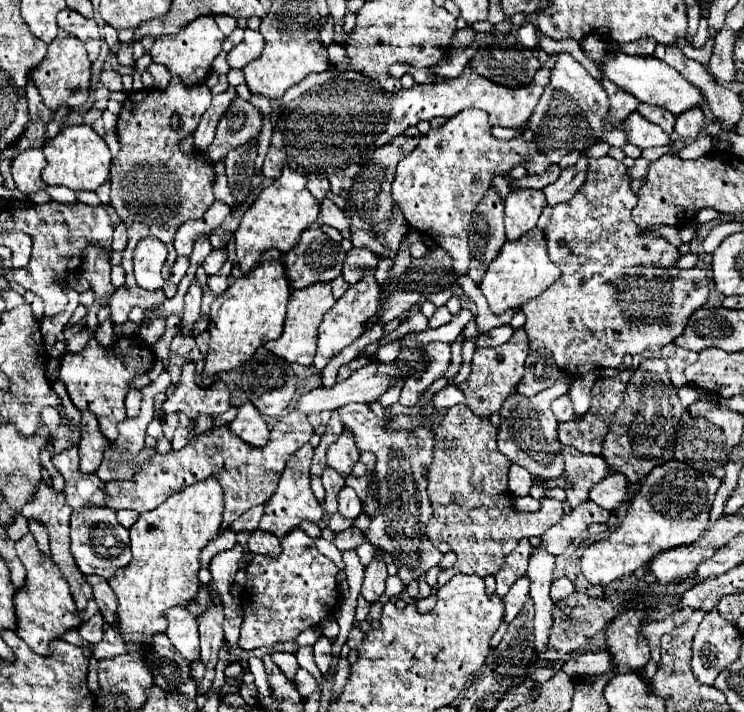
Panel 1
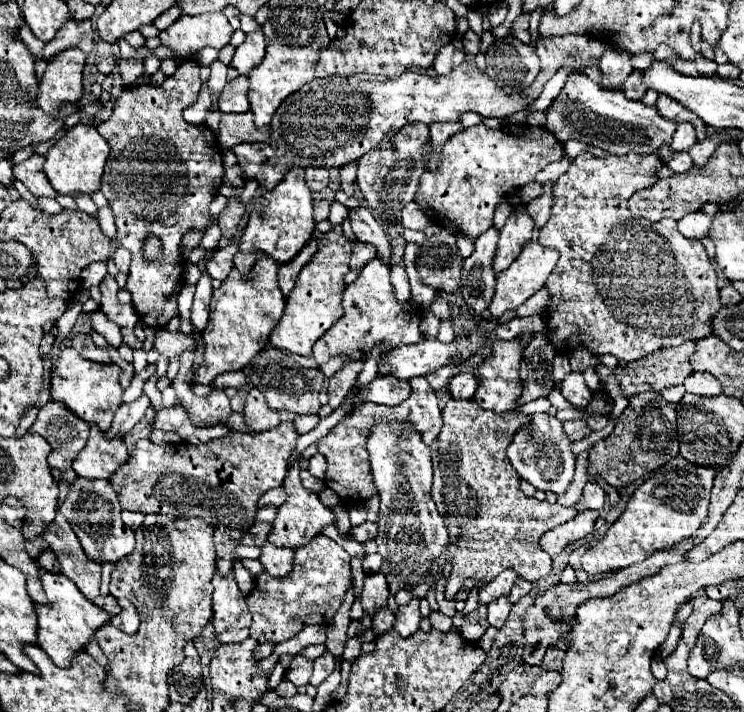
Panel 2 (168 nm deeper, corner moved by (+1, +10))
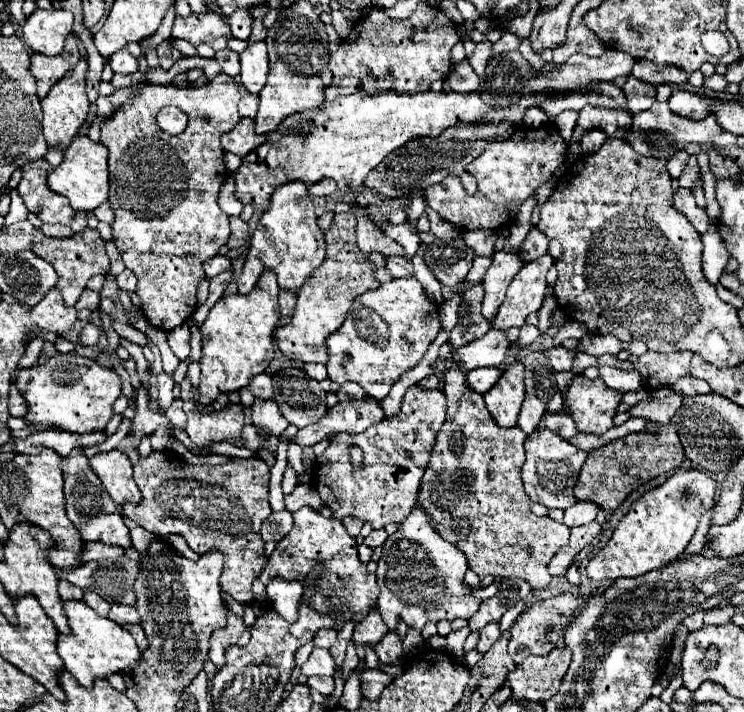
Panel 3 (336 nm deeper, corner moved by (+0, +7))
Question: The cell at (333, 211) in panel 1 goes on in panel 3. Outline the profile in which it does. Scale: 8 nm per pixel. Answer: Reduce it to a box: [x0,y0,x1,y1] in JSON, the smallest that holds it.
[386,257,414,277]

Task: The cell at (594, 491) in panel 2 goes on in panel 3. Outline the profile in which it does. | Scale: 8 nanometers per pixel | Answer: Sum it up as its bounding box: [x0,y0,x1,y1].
[564,501,598,527]

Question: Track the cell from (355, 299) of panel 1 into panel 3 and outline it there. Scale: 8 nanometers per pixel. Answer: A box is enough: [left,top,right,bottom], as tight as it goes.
[328,277,440,401]

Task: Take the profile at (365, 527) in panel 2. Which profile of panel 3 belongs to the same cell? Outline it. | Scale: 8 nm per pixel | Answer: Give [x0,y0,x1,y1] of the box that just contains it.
[364,529,386,547]

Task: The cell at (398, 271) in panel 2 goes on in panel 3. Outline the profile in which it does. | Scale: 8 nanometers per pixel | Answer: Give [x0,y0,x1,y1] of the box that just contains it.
[380,205,420,259]

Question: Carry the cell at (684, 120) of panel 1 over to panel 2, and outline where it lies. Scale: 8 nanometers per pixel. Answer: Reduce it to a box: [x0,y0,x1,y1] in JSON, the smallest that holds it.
[671,124,697,150]

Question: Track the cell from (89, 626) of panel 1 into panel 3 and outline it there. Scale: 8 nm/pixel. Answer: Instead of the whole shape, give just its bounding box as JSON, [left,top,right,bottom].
[110,605,140,625]

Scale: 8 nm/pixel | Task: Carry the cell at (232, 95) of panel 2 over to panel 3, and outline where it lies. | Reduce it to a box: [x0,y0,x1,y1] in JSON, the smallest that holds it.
[240,95,258,119]

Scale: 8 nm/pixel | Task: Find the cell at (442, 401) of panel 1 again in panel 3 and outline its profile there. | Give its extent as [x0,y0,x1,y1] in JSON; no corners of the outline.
[468,367,502,393]

